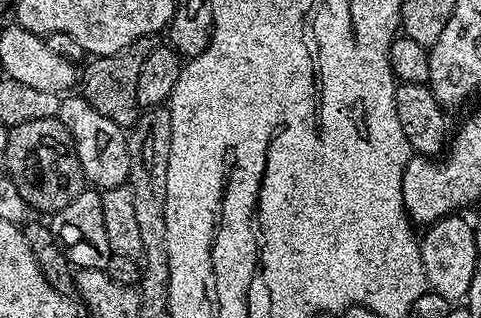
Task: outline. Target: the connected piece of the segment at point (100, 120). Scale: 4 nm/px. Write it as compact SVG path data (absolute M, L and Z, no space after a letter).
M69 93L61 100L61 124L68 127L79 161L83 165L86 180L94 188L118 187L129 182L131 157L129 156L129 137L126 128L120 127L111 117L103 117L80 94Z

